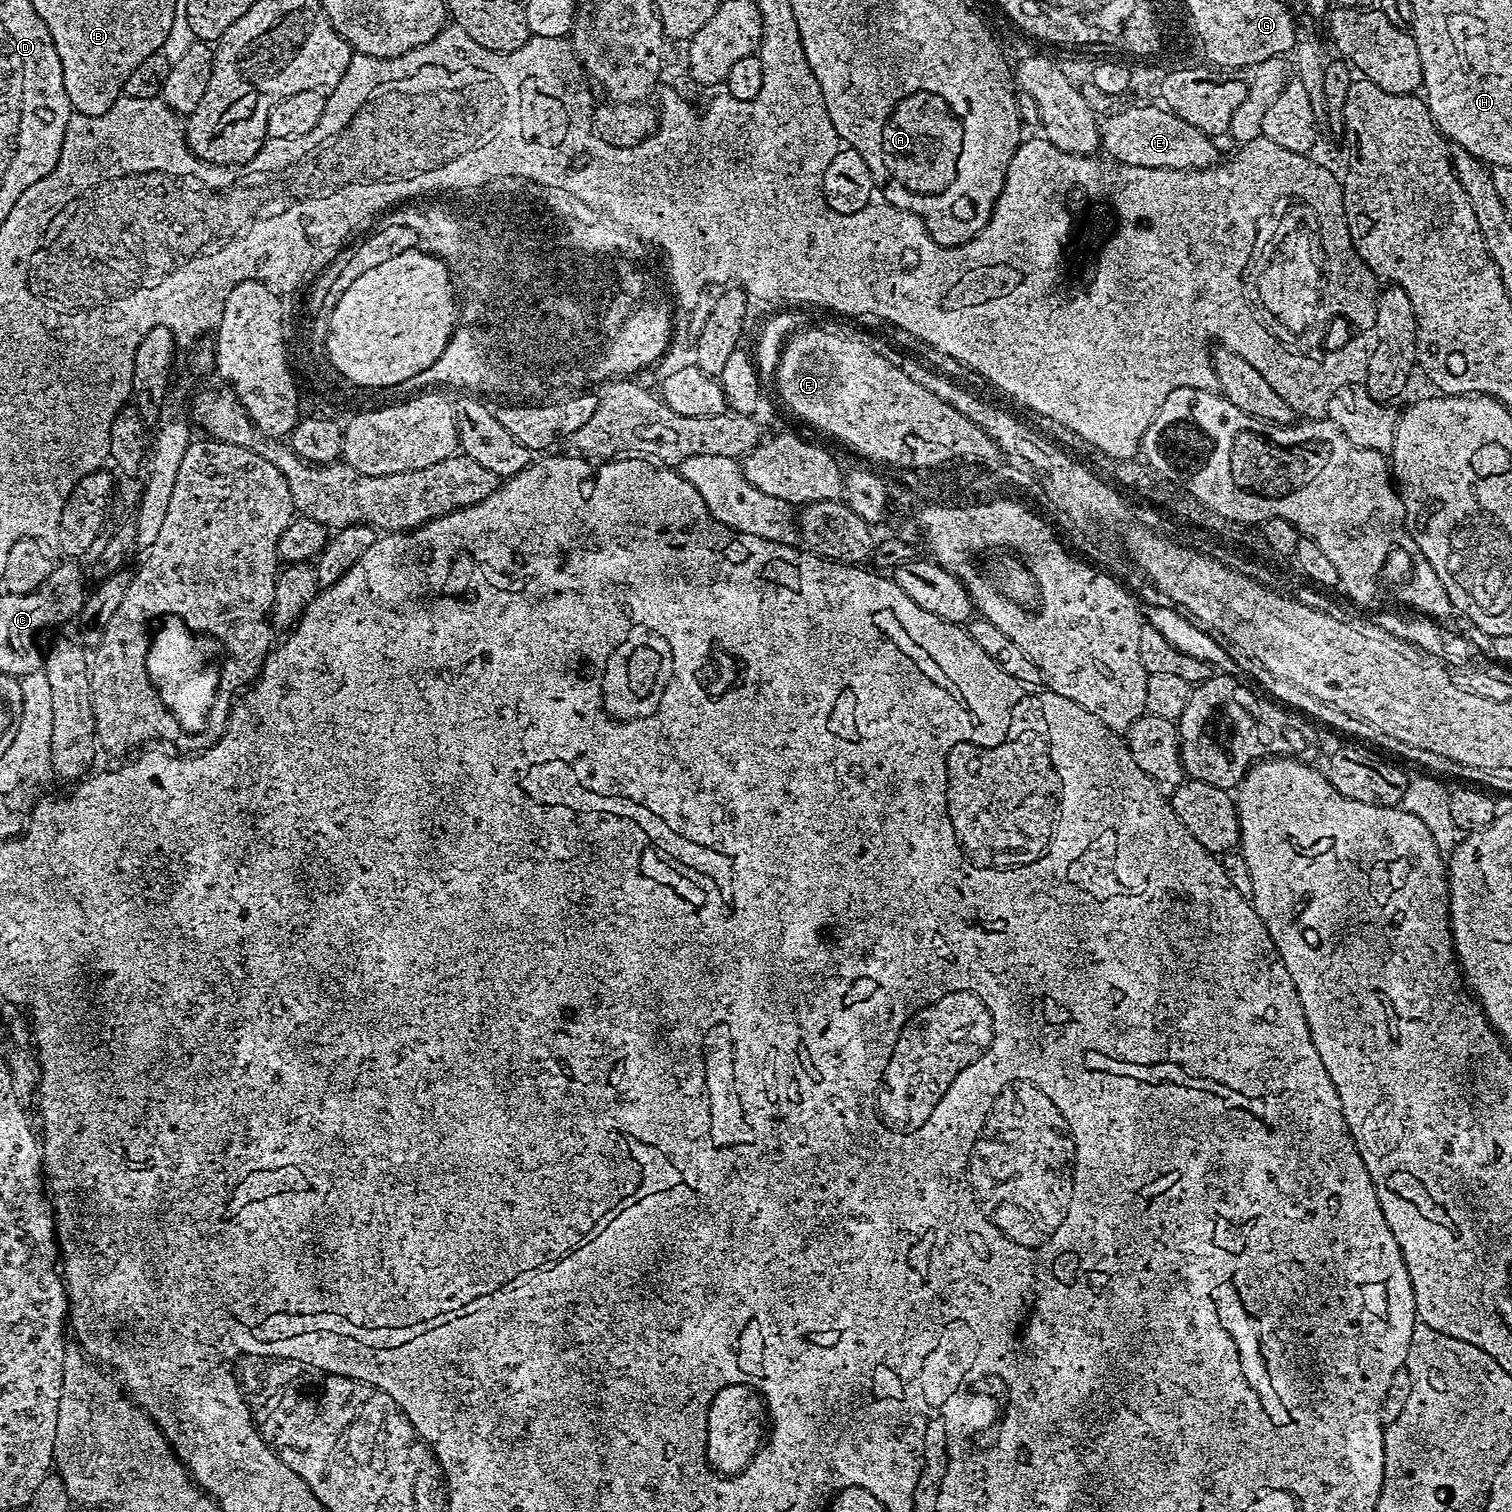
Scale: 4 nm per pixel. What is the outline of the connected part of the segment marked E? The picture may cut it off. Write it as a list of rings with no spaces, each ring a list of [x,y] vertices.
[[[1159,103],[1156,104],[1144,104],[1141,108],[1120,106],[1116,112],[1103,117],[1100,124],[1103,151],[1108,151],[1105,153],[1117,164],[1126,166],[1203,168],[1211,165],[1217,159],[1217,141],[1202,130],[1190,126],[1190,122],[1182,122],[1182,118]]]

